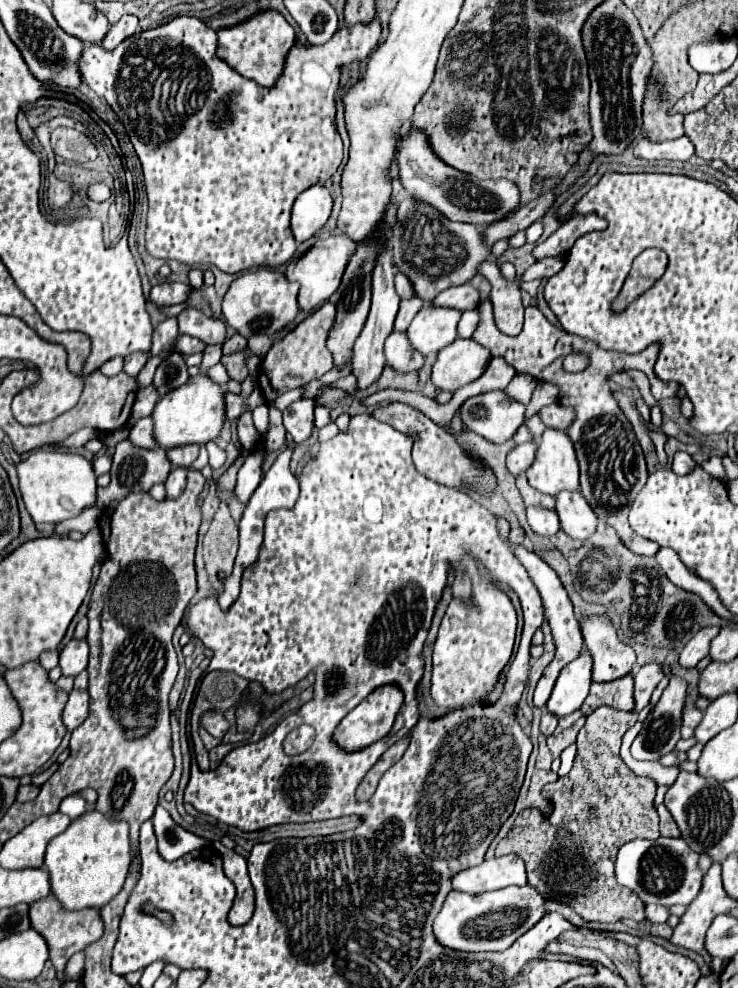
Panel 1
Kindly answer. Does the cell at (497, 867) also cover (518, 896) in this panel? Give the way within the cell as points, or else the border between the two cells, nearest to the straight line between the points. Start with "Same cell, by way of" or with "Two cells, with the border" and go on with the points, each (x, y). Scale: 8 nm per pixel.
Two cells, with the border (452, 890), (478, 895), (489, 891), (498, 891), (501, 889), (506, 889), (510, 886), (524, 887), (528, 884)

